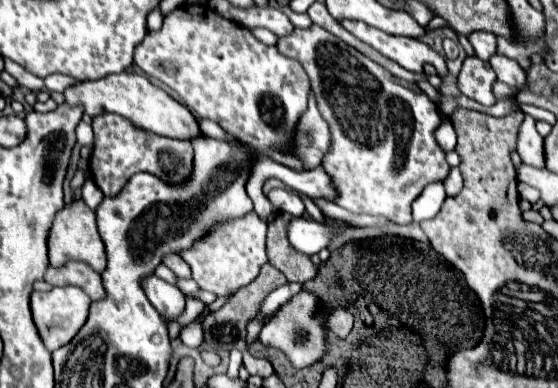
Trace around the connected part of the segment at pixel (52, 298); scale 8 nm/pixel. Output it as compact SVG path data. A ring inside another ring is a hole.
M76 286L52 288L50 292L32 292L32 298L30 298L32 316L34 316L34 322L38 326L42 340L50 352L60 348L62 344L68 344L76 336L76 332L84 326L84 322L88 318L90 304L92 304L92 300L88 298L88 294Z

